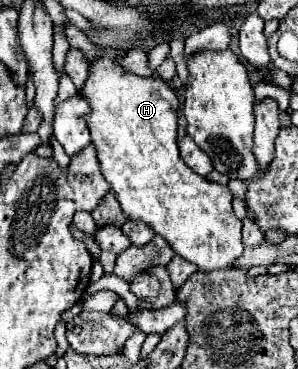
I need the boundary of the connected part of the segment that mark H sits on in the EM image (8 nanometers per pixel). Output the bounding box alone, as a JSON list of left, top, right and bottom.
[78,47,242,271]

